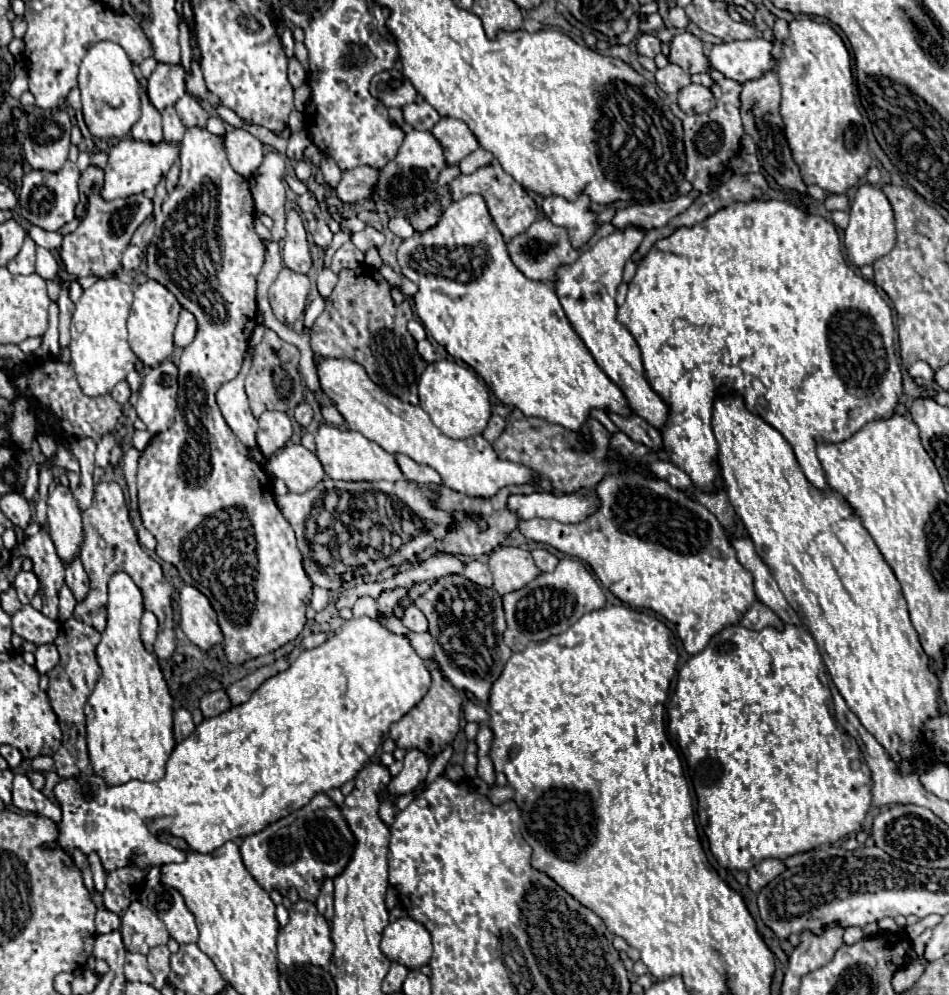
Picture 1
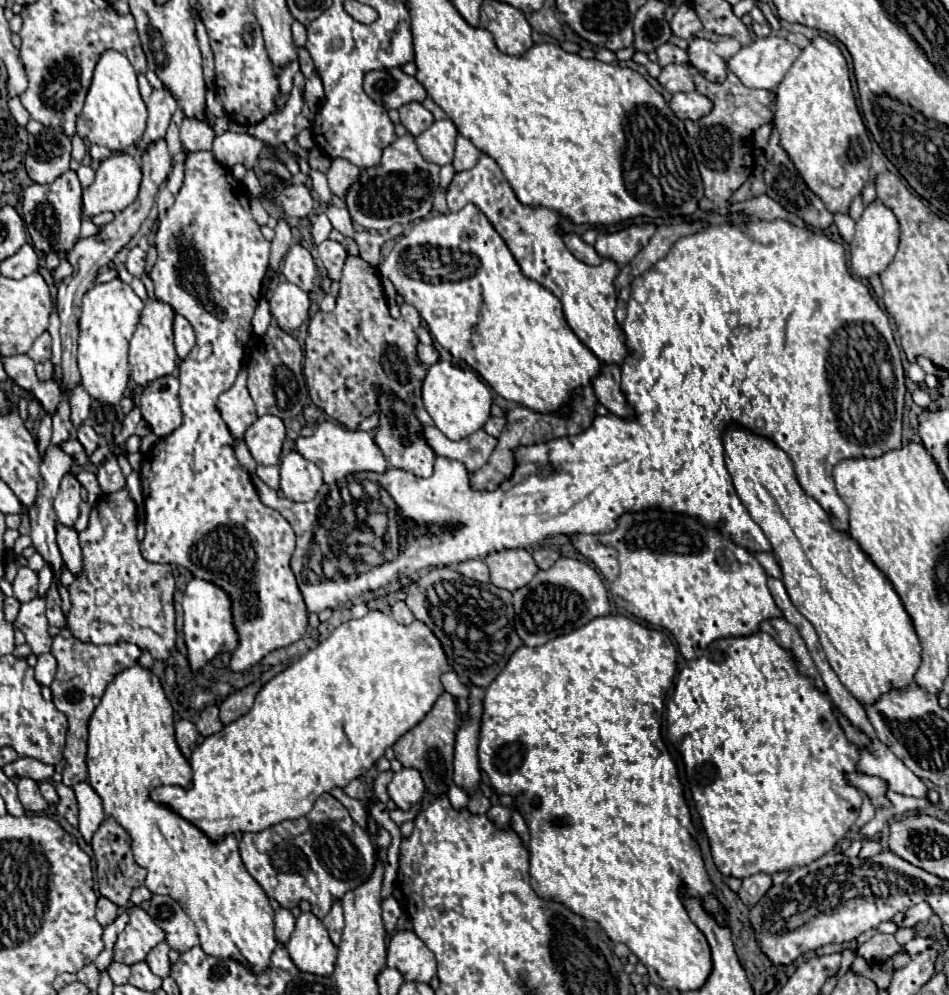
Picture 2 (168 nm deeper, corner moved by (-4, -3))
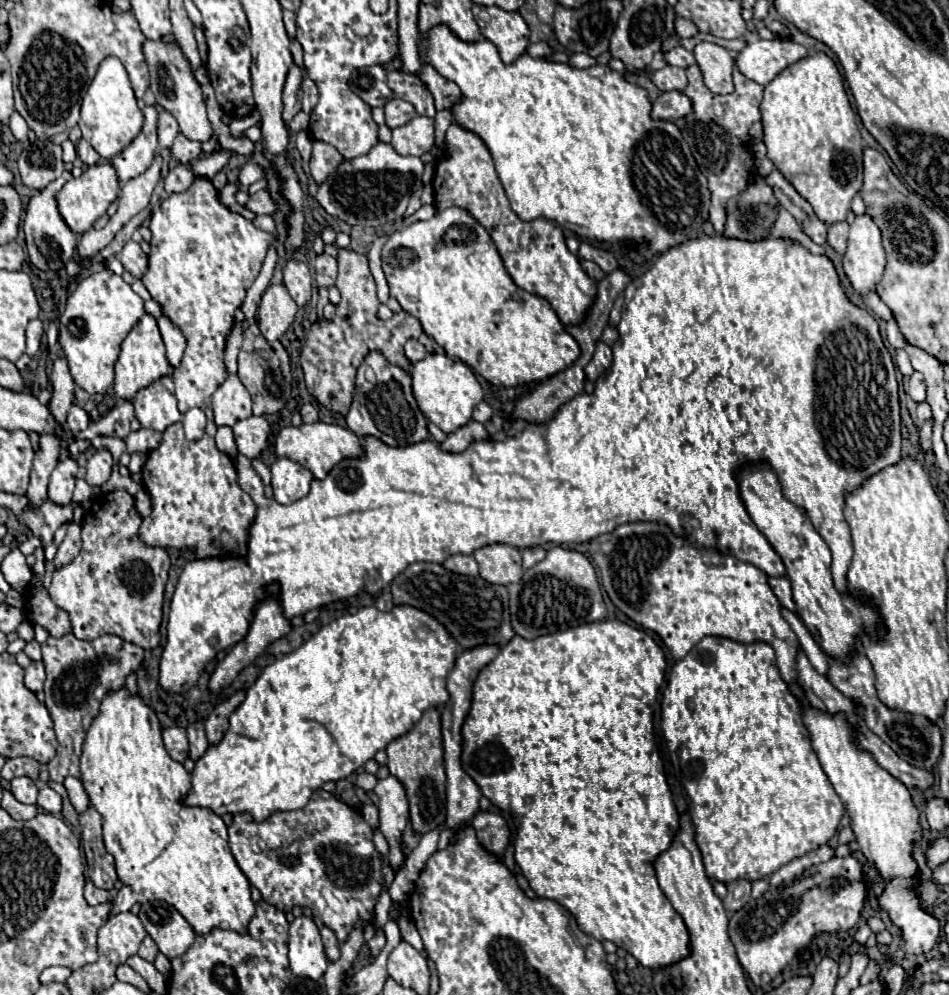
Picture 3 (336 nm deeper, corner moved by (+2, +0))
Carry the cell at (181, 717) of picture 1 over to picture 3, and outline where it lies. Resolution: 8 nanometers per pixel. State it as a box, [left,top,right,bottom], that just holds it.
[163,725,189,763]

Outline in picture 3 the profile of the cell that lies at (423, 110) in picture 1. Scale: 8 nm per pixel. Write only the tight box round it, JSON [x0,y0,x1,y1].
[385,99,417,129]

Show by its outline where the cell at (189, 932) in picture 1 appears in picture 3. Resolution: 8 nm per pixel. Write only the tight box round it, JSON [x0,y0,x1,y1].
[139,901,195,959]

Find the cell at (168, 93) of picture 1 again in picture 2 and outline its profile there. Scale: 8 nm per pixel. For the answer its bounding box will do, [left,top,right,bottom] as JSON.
[137,88,177,150]

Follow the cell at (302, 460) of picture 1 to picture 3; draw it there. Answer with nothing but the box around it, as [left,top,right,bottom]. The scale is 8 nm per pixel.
[271,457,313,505]

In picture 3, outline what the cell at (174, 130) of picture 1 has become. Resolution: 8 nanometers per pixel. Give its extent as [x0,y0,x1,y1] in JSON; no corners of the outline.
[157,107,179,149]

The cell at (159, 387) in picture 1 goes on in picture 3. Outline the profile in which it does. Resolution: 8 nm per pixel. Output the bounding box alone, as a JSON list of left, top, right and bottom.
[131,375,183,431]

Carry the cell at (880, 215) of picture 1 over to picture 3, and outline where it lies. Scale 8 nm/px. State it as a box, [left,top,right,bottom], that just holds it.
[843,213,885,295]

